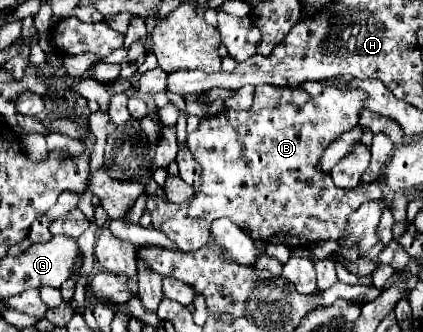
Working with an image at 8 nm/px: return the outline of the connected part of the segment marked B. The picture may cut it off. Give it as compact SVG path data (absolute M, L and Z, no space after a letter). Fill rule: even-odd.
M334 84L334 86L326 86L324 92L318 96L318 98L310 98L304 90L290 90L290 88L276 88L276 86L258 86L256 88L256 94L254 94L254 104L246 110L226 110L222 114L216 114L216 116L210 116L210 118L204 118L198 126L196 132L188 134L188 148L194 156L194 160L200 164L200 192L194 192L194 202L188 206L186 202L182 204L174 204L170 200L162 200L162 198L154 198L150 196L148 202L146 202L146 208L148 212L152 214L152 226L160 232L164 232L170 240L176 242L176 246L184 252L194 252L202 246L206 246L212 238L210 238L210 224L216 220L216 218L230 218L236 226L240 226L242 230L246 230L252 238L262 238L266 242L272 242L272 244L286 244L290 248L294 246L308 246L312 242L320 242L320 240L340 240L346 232L346 226L348 226L348 216L352 212L356 212L364 202L370 202L374 198L384 198L384 190L382 186L378 186L376 182L372 184L360 184L352 190L342 190L342 188L336 188L334 182L330 182L330 176L328 174L322 174L320 172L320 156L322 152L326 150L326 146L330 142L334 142L340 134L344 134L346 130L352 130L354 126L358 126L358 110L364 108L364 102L366 102L368 94L364 90L354 90L354 88L342 88L340 84Z

